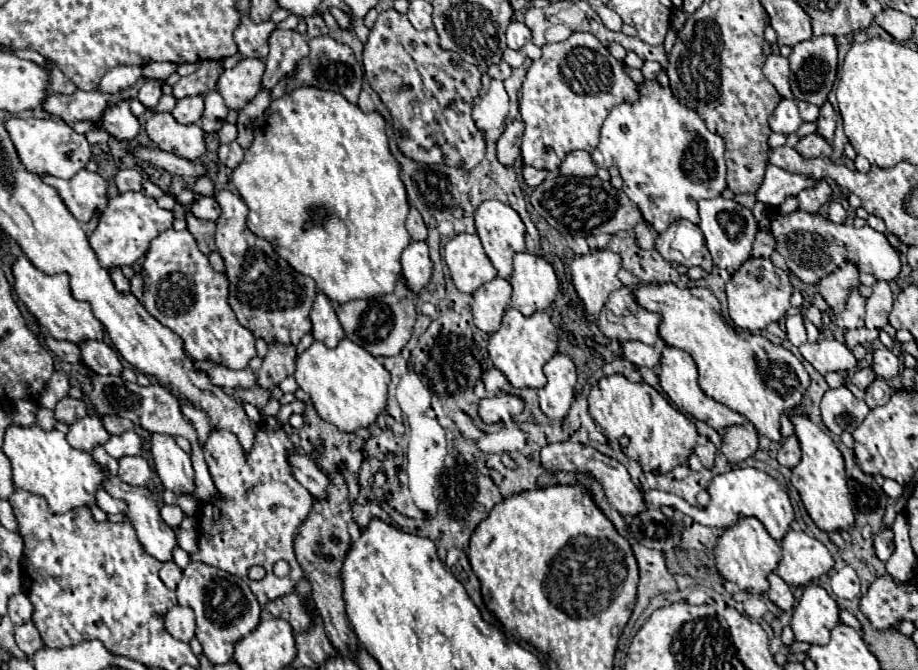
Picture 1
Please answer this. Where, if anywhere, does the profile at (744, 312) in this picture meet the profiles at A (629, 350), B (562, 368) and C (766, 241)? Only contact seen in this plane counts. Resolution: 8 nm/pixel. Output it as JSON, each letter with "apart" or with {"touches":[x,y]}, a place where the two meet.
{"A":"apart","B":"apart","C":{"touches":[760,256]}}

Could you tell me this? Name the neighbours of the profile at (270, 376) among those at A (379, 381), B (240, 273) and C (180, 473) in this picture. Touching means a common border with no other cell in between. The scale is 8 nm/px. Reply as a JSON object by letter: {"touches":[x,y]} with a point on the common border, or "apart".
{"A":{"touches":[295,364]},"B":{"touches":[281,343]},"C":"apart"}

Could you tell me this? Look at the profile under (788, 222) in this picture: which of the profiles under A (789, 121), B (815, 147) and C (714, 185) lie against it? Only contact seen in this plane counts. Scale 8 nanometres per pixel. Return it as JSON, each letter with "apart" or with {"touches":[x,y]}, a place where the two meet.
{"A":"apart","B":"apart","C":"apart"}

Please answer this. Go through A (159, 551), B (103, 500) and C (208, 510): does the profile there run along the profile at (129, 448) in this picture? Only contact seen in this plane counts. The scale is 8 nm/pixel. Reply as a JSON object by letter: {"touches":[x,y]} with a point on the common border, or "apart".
{"A":{"touches":[108,453]},"B":"apart","C":"apart"}

